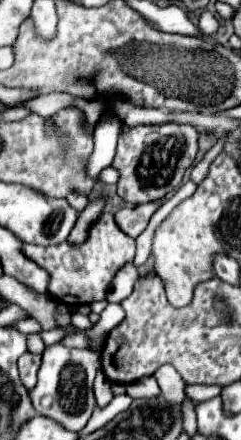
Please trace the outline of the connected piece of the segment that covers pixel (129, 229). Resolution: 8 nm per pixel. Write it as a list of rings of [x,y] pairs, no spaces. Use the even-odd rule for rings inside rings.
[[[146,203],[146,205],[138,205],[138,207],[124,207],[124,209],[120,209],[120,211],[114,215],[118,227],[120,227],[126,235],[138,237],[138,235],[146,229],[152,213],[156,211],[156,205],[158,205],[158,203]]]

